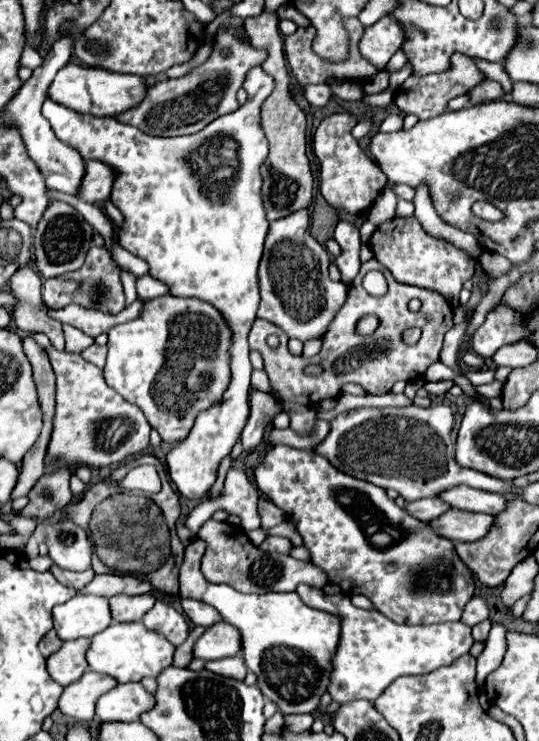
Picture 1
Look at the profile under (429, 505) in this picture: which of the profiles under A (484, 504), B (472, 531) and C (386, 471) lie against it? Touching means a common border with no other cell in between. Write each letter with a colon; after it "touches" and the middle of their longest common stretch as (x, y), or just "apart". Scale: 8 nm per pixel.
A: touches (443, 501)
B: touches (439, 515)
C: touches (422, 498)

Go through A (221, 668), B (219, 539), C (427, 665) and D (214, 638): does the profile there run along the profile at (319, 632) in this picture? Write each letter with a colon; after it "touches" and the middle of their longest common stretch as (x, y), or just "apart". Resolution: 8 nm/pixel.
A: touches (244, 661)
B: touches (228, 584)
C: touches (338, 636)
D: touches (237, 630)

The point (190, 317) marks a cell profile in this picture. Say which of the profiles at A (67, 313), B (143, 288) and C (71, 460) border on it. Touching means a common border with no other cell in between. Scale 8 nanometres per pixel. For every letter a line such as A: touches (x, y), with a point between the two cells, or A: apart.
A: touches (127, 321)
B: touches (154, 298)
C: touches (125, 399)

